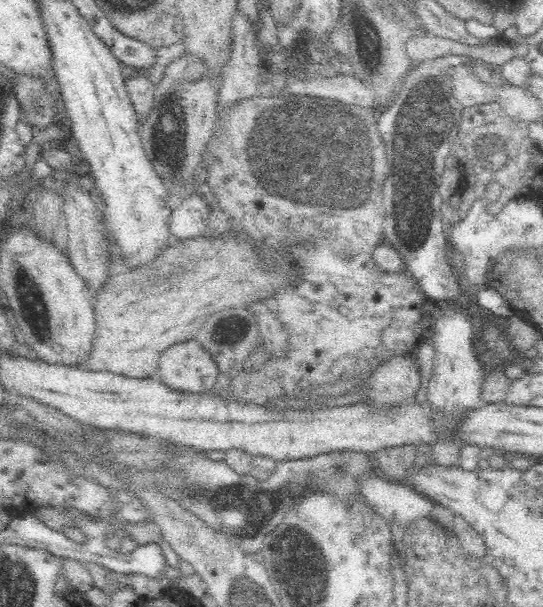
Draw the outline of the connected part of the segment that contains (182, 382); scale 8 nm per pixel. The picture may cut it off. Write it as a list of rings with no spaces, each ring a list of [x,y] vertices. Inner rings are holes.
[[[197,342],[175,344],[161,354],[159,372],[163,384],[179,392],[205,392],[217,380],[217,366],[209,352],[203,352]],[[181,374],[181,376],[177,376]]]

